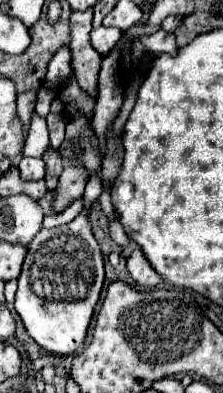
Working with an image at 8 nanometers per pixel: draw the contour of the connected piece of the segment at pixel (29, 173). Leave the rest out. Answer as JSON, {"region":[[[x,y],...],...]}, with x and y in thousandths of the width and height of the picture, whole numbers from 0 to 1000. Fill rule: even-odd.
{"region":[[[99,399],[81,430],[90,430],[90,445],[108,461],[179,461],[206,445],[197,410],[161,405],[161,399]]]}

